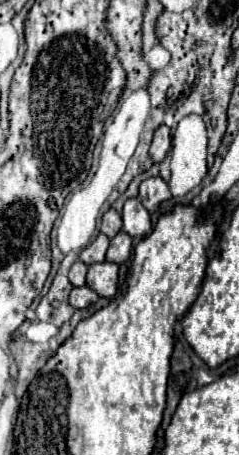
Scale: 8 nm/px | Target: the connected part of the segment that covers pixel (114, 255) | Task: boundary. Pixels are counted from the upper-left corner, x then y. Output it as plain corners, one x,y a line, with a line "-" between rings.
119,232
111,240
111,246
107,250
107,262
123,264
129,260
129,256
131,256
131,236
127,236
125,232

